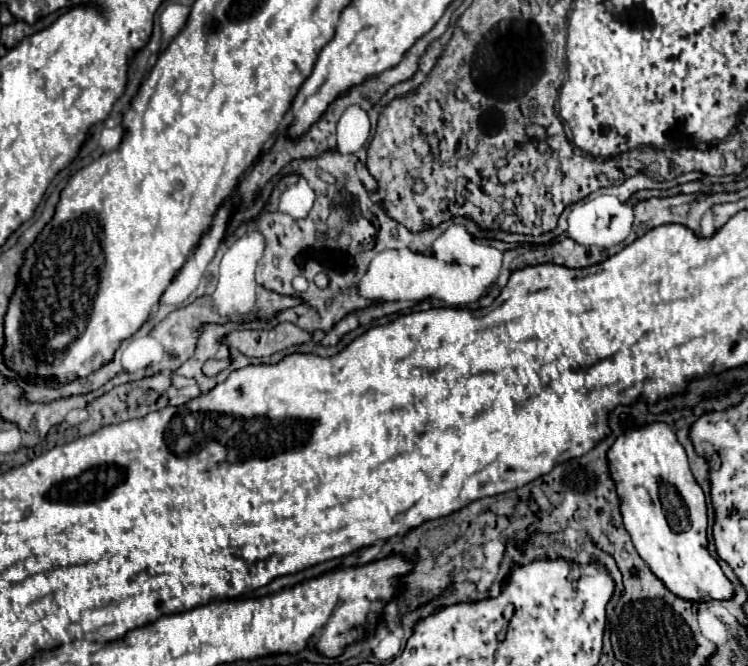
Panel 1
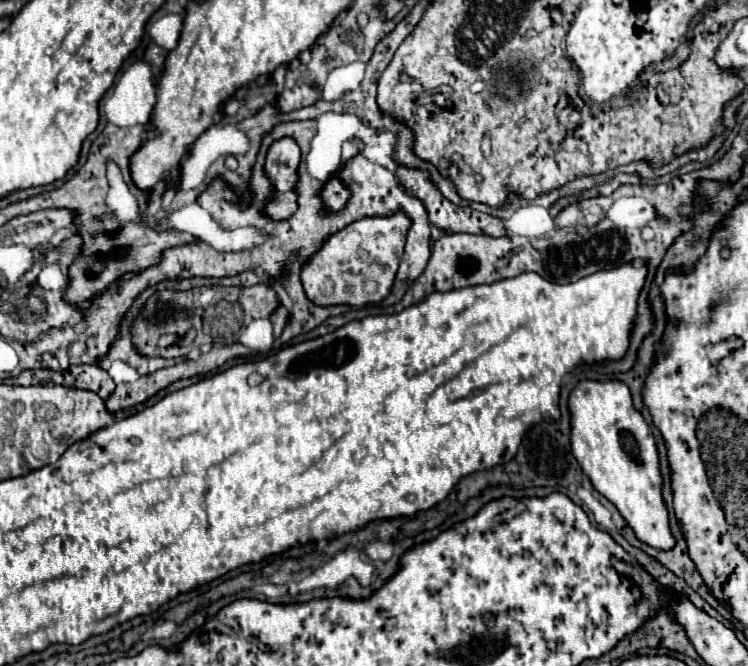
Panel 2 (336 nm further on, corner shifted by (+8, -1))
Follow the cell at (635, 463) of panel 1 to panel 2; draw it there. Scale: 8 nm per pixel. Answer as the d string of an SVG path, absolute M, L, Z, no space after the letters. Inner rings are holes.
M581 380L569 394L571 452L593 488L611 500L641 542L669 550L675 546L667 508L661 498L659 452L643 416L633 408L631 392L621 380Z

